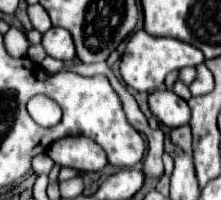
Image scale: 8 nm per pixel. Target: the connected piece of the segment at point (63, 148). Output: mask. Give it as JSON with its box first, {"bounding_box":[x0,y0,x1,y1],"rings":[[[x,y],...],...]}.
{"bounding_box":[48,136,108,172],"rings":[[[68,136],[50,144],[48,156],[60,164],[80,172],[96,172],[108,164],[104,150],[84,136]]]}

